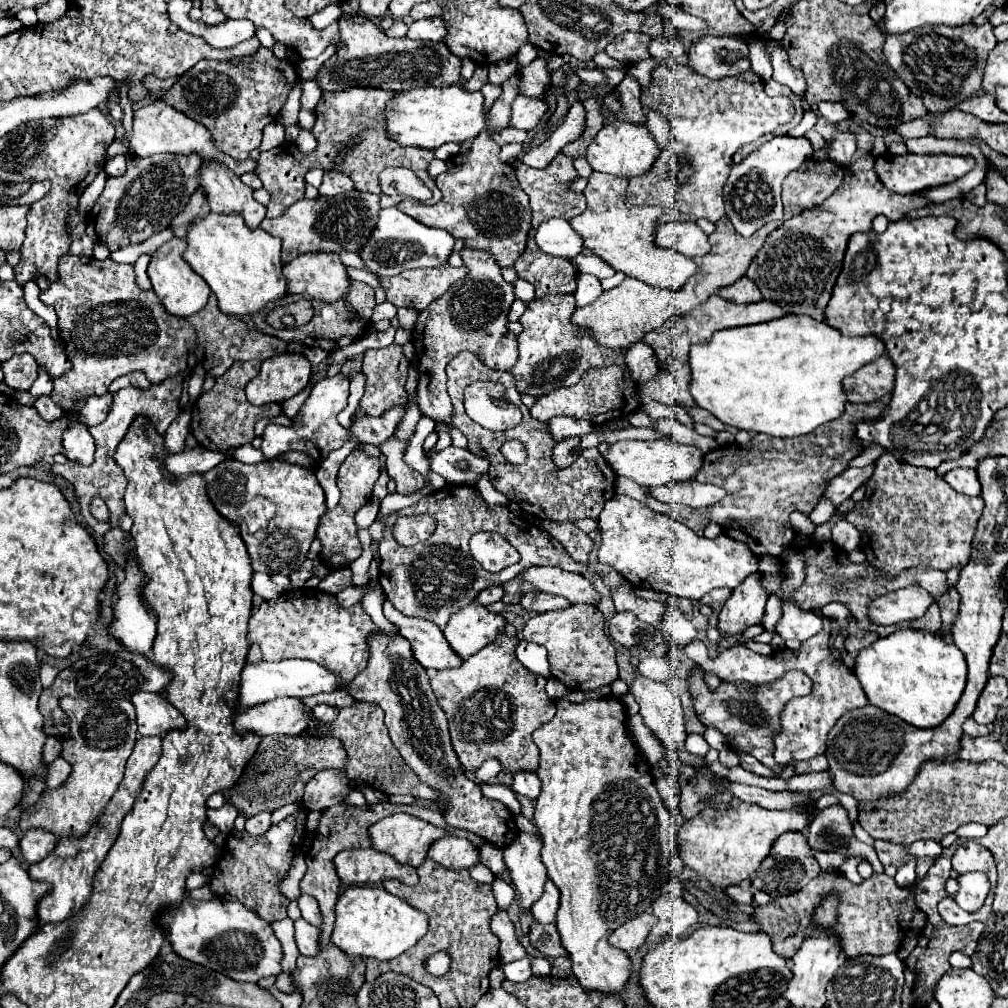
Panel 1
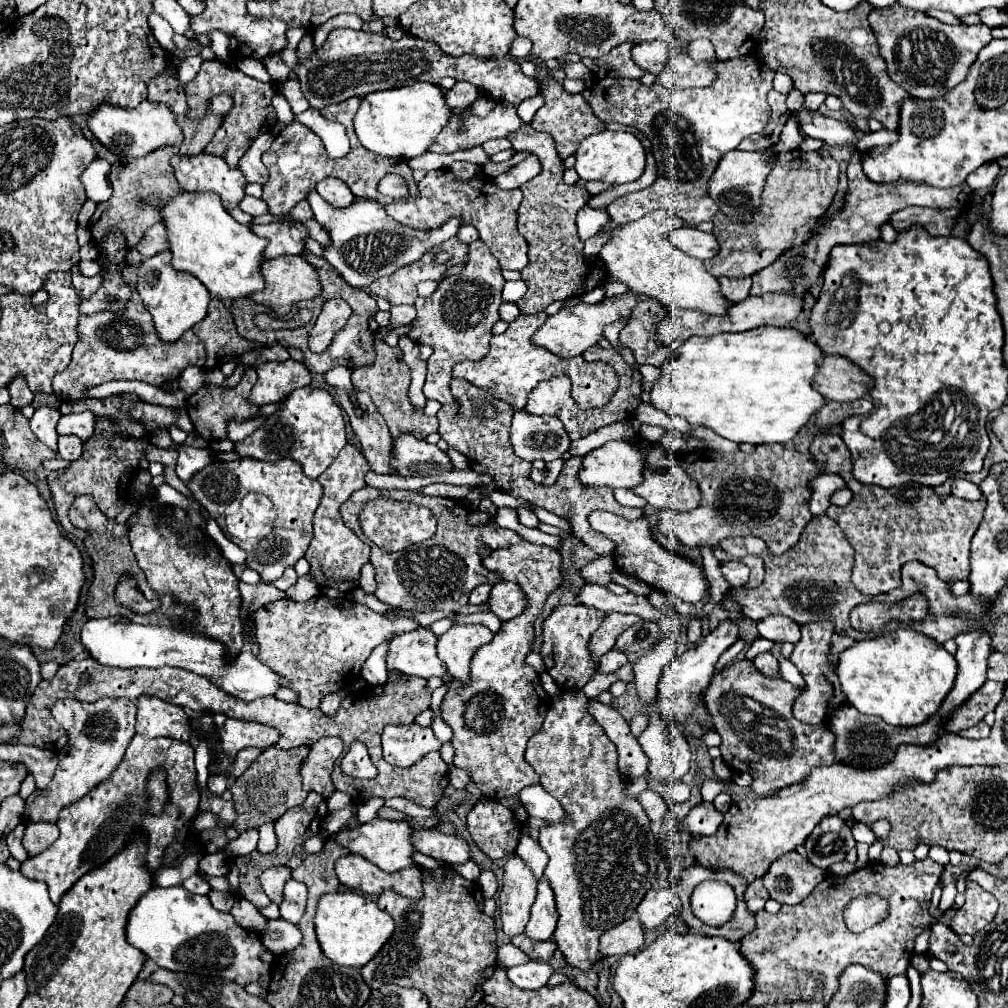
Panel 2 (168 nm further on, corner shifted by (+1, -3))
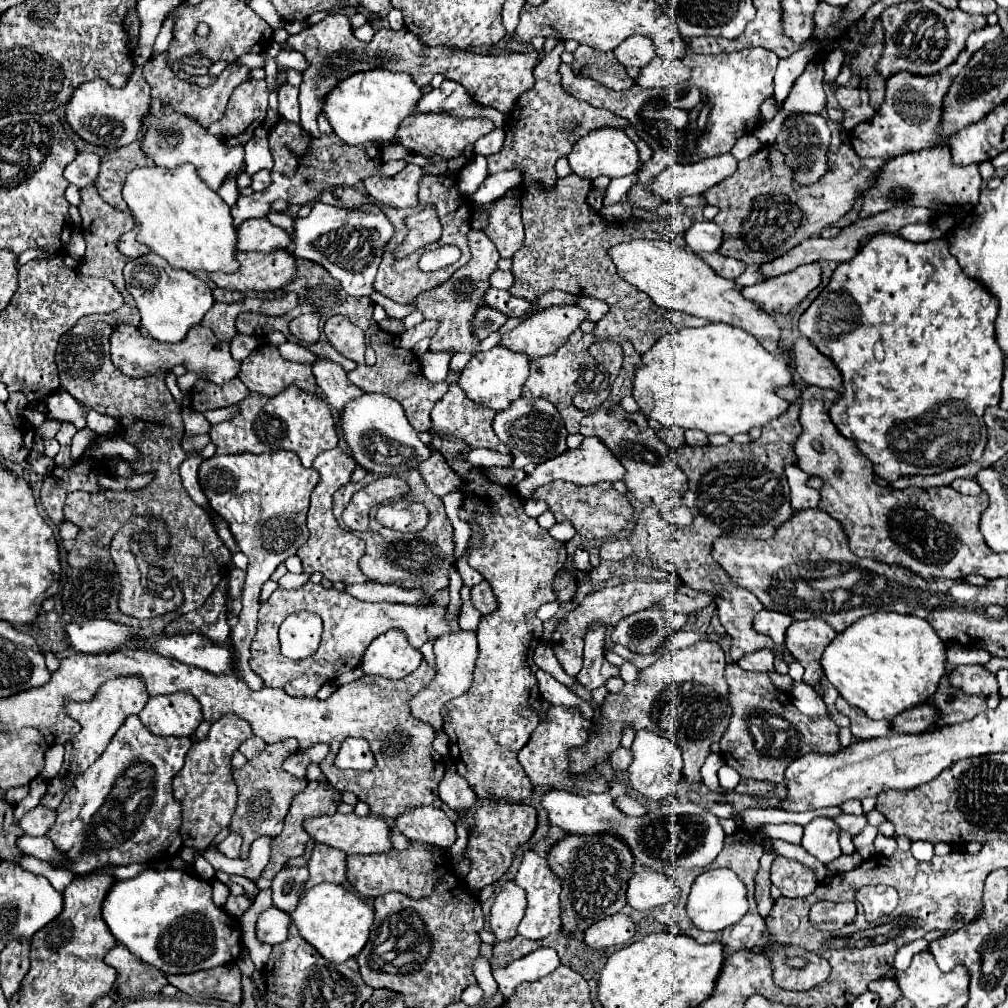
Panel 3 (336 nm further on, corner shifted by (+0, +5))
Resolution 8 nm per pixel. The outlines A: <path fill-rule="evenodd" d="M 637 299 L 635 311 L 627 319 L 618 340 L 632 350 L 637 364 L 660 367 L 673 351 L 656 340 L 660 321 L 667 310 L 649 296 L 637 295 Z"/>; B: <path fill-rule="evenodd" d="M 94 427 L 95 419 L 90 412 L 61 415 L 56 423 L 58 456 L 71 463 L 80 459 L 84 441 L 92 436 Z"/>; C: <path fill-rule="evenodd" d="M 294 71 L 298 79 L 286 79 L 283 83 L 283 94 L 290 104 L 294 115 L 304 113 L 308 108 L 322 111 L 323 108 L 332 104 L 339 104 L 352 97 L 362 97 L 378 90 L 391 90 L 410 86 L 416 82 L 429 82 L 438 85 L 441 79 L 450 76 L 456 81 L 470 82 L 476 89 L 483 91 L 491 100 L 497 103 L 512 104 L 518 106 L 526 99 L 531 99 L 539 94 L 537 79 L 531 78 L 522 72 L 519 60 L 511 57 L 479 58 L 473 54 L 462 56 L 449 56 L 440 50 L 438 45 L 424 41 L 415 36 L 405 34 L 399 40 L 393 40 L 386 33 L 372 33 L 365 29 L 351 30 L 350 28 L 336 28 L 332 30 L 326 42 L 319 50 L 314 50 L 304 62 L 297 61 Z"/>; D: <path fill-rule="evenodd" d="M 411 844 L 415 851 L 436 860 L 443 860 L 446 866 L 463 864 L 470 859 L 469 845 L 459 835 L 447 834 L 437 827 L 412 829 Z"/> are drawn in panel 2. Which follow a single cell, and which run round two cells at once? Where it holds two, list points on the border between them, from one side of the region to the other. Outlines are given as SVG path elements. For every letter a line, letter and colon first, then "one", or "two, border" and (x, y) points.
A: one
B: two, border (58, 436), (73, 434), (83, 441)
C: two, border (298, 78), (301, 91), (311, 106)
D: one

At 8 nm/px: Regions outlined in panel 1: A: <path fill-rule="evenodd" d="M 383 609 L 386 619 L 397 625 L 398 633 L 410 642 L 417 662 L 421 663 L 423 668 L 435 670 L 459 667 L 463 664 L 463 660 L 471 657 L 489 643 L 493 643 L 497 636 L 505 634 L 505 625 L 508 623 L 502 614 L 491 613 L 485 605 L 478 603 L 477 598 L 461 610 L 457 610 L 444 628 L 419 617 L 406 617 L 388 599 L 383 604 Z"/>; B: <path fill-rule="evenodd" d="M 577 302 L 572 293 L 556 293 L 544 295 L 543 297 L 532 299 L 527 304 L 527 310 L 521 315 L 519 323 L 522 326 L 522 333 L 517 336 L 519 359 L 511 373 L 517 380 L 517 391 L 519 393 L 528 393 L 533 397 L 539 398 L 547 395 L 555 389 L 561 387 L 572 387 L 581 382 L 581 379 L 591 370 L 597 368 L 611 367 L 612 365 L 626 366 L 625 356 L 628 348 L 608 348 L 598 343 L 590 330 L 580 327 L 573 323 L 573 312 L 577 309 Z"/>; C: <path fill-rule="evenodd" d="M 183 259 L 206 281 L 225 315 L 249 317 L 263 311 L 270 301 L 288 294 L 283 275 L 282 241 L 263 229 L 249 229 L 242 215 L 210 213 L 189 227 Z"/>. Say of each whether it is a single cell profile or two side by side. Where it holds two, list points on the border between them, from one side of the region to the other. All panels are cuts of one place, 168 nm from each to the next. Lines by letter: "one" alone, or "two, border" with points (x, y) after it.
A: two, border (442, 628), (444, 638), (462, 660)
B: one
C: one

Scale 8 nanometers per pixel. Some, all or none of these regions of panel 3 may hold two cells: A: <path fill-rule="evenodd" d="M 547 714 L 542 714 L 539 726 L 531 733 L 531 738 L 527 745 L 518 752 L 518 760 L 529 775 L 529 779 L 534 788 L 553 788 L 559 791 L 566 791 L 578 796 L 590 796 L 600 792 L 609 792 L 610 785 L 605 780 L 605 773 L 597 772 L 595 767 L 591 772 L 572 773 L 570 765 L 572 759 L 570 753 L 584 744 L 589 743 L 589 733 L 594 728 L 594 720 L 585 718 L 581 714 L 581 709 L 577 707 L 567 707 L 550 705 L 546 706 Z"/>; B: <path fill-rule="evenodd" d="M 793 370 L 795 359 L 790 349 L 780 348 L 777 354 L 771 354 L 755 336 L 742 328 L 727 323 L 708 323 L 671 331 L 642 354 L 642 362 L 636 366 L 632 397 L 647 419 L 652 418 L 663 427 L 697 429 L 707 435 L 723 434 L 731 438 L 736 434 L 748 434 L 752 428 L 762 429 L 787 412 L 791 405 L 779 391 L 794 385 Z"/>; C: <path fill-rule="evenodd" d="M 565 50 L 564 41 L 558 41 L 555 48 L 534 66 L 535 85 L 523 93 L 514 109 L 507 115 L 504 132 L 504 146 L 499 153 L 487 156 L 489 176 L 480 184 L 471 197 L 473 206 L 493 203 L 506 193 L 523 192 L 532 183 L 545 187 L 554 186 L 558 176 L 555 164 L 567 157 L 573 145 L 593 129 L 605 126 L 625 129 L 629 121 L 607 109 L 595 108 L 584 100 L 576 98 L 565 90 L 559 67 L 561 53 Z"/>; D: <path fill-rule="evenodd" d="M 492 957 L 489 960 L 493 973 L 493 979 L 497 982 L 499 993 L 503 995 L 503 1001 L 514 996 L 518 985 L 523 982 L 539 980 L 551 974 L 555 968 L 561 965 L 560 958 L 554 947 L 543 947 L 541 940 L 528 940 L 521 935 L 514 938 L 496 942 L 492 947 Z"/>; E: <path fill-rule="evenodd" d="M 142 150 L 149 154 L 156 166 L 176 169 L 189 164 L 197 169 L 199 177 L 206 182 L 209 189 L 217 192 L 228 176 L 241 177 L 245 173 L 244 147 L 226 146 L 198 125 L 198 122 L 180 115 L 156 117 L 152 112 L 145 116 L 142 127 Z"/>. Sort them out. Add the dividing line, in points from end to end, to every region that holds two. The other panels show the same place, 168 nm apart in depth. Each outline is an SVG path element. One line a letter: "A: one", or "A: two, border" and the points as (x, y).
A: one
B: one
C: two, border (489, 175), (500, 169), (518, 167), (523, 172), (522, 181), (508, 191)
D: two, border (542, 947), (538, 947), (504, 966), (492, 969)
E: one

